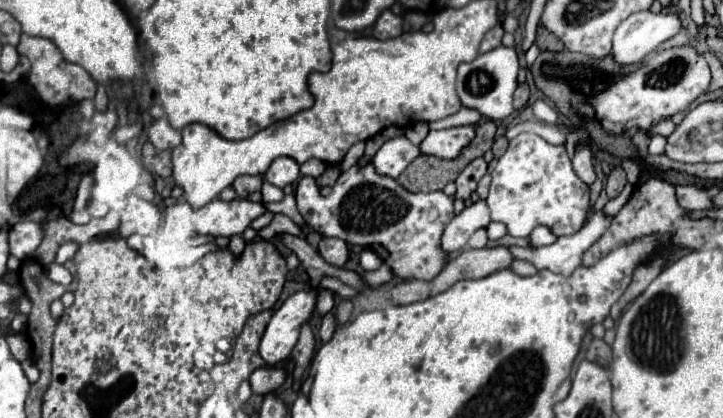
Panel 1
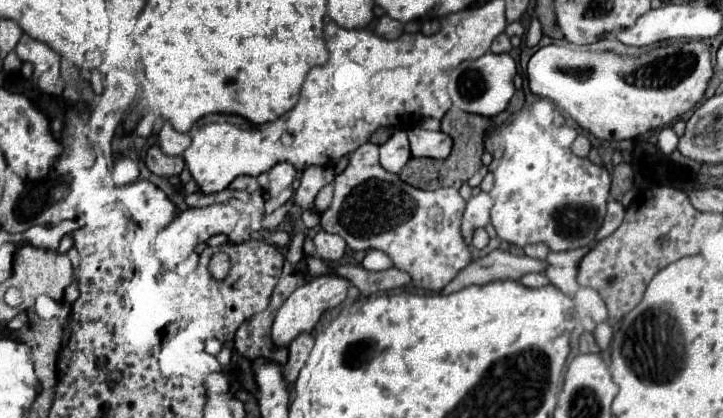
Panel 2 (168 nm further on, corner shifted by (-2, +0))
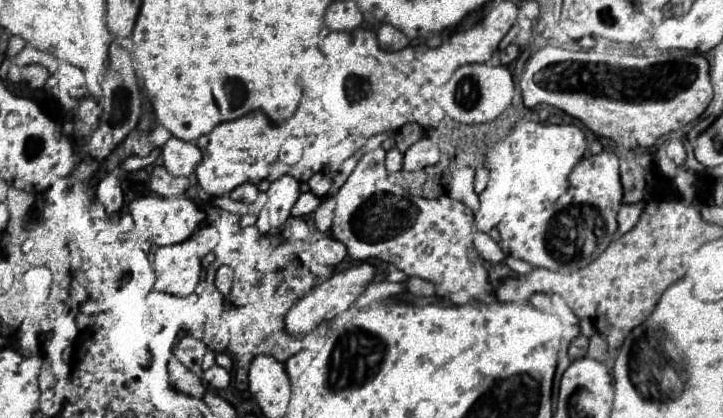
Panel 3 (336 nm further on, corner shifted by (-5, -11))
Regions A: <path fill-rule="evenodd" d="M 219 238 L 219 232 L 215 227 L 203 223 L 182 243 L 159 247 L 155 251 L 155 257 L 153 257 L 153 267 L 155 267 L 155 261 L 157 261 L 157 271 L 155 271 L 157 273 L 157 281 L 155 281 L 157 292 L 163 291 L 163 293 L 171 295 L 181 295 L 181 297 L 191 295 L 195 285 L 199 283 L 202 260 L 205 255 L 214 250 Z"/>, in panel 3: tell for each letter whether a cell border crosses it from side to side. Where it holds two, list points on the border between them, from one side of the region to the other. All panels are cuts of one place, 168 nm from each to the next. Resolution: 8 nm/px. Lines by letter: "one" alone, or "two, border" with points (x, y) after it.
A: one

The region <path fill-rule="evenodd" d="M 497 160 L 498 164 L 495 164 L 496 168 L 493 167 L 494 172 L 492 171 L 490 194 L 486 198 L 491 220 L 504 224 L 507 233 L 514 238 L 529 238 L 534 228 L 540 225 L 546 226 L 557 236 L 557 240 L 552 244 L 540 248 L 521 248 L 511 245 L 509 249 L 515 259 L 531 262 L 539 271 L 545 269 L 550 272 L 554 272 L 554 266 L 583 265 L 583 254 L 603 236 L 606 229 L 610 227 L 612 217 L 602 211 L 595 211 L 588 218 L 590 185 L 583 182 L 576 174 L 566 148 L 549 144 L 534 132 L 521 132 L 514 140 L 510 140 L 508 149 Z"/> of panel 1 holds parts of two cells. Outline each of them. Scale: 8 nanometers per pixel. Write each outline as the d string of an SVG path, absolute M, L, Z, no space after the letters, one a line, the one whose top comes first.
M521 132L514 140L510 140L508 149L497 160L496 168L493 167L492 184L490 184L490 194L486 202L490 208L491 220L504 224L510 236L529 238L534 228L540 225L549 228L557 237L571 236L586 225L589 220L590 185L583 182L576 174L564 146L549 144L534 132Z
M595 211L586 225L571 236L557 237L552 244L540 248L511 245L509 249L515 259L531 262L539 271L554 272L554 266L580 266L583 265L583 254L603 236L611 220L611 216Z

